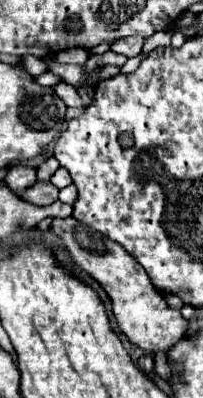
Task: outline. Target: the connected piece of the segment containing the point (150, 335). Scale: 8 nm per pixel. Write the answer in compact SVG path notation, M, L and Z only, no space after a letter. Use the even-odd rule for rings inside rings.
M67 217L67 219L53 219L51 233L57 235L65 249L71 255L71 261L81 271L87 271L103 291L111 299L113 315L117 319L119 329L127 335L127 339L135 345L139 345L145 351L165 351L173 347L181 337L185 337L187 321L181 317L179 311L171 311L165 303L165 297L157 295L155 287L151 285L149 275L145 269L117 243L95 231L93 227L87 227L85 223Z

